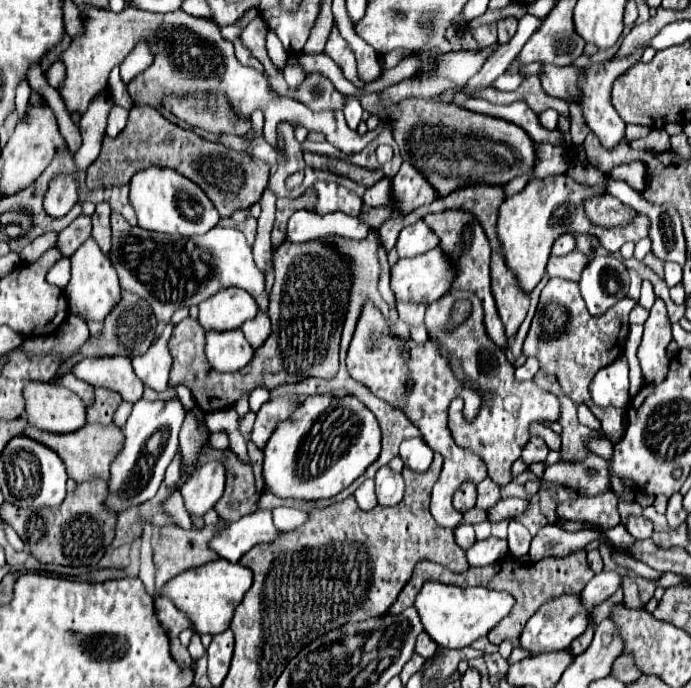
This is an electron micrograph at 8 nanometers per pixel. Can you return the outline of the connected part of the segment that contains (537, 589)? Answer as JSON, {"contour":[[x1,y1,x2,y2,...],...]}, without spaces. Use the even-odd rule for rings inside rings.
{"contour":[[577,550,577,552,573,552,573,554,565,556,565,558,543,558,543,560,539,560,537,564,535,564,535,562,533,562,533,564,521,564,521,562,517,562,515,558,505,556,503,560,495,562,495,564,491,564,491,566,469,568,469,570,465,570,463,574,455,574,455,572,447,570,445,566,435,564,435,562,429,562,429,560,421,560,421,562,415,566,413,576,409,578,409,582,405,584,405,588,401,590,397,602,391,606,389,612,399,614,403,608,409,608,409,606,413,604,413,598,417,596,417,590,421,590,423,582,427,582,427,580,439,580,439,582,443,582,443,584,457,584,457,586,485,586,485,588,491,588,491,590,507,592,507,594,511,594,511,596,515,598,515,606,511,608,511,612,507,614,507,618,501,620,501,624,495,626,495,628,487,634,489,642,491,642,491,644,497,644,497,646,499,646,503,640,509,640,509,642,513,642,513,644,517,644,517,640,519,640,519,636,521,636,527,620,535,614,535,610,537,610,541,604,545,604,545,602,549,602,549,600,553,600,553,598,557,598,557,596,561,596,561,594,567,594,567,592,579,594,593,576,595,576,595,574,593,574,593,570,589,570,589,564,587,564,587,550]]}

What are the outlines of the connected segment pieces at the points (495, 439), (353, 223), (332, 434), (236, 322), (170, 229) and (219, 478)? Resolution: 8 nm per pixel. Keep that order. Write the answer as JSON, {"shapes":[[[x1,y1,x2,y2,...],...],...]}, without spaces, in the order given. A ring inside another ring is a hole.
{"shapes":[[[455,290,455,292,445,294,437,302,429,304,427,312,425,312,425,326,429,330,429,336,439,338,445,357,453,358,452,370,457,379,475,386,481,394,485,394,485,390,491,392,491,400,481,406,481,412,473,422,463,420,463,414,461,414,463,400,461,398,455,398,451,402,451,406,448,408,448,428,455,444,461,448,467,448,467,450,475,450,475,454,481,454,481,458,485,460,485,464,489,468,489,478,495,484,499,484,499,486,509,484,513,480,511,464,521,456,521,450,529,442,531,424,547,426,551,422,559,420,561,406,559,406,557,396,549,390,539,388,535,382,515,380,513,364,507,360,507,356,501,352,501,348,495,346,493,340,485,332,483,306,481,306,481,300,473,292],[455,300,469,300,473,304,473,314,457,330,445,332,445,324,449,320,451,306]],[[298,210,291,216,289,224,287,224,287,238,289,242,309,242,309,240,315,240,315,238,321,238,323,236,346,237,356,240,364,239,369,231,369,225,367,225,367,231,359,231,362,229,361,221,357,217,343,214,342,212,334,212,321,216,319,214,313,214,313,212,307,212,307,210]],[[307,396,301,406,291,414,289,420,281,422,265,446,263,476,265,486,281,496,295,500,321,500,333,498,365,474,367,466,373,464,381,452,381,428,373,412,355,396]],[[221,290,213,298,201,302,199,306,199,324,205,332,225,332,235,330,249,318,255,318,257,304,245,290]],[[151,166,149,170,137,172,129,186,131,206,137,212,139,226,145,230,165,234,179,232,181,236,195,236,209,232,219,222,219,214,213,202,209,202,209,198,203,194,203,190,197,184,189,182,185,176,177,174,175,170,161,170,157,166]],[[209,460,191,474,191,478,181,486,181,496,185,508,193,516,203,516,221,498,225,486,225,462]]]}

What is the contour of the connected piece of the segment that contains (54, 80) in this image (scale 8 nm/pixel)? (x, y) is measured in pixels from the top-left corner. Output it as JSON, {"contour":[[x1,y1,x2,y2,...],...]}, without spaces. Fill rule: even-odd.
{"contour":[[53,62,53,64,47,68,45,78,47,78,47,82,49,82,53,88,59,88,59,84,61,84,63,78,65,78,65,68,63,68,63,64,61,64,61,62]]}

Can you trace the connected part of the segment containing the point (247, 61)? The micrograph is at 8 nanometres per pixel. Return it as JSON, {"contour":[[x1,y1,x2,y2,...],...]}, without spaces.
{"contour":[[235,38,235,40,233,40,233,46,235,46,235,56,237,56,237,60,239,60,243,66,251,66,251,68,263,72,263,66,261,66,261,64,257,62,257,58,243,46,241,38]]}

